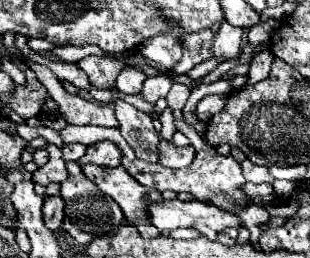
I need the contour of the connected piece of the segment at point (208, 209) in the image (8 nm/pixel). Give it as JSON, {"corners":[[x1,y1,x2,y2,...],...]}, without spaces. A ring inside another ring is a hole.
{"corners":[[171,199,161,205,153,205,153,209,149,209,149,217,153,217,153,225,157,225,157,229,161,231,171,231,177,227,195,227,203,237,211,241,217,241,217,233,221,233,225,227,243,227,237,215,225,213,223,209,217,209,211,203,203,203,197,199]]}

